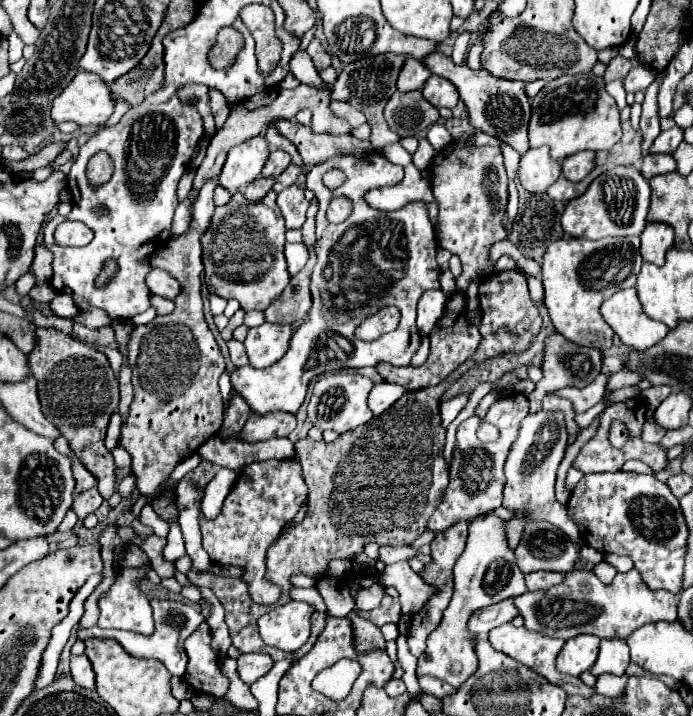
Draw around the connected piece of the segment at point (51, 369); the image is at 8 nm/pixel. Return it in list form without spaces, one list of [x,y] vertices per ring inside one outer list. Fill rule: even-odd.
[[[36,328],[36,346],[28,354],[28,362],[38,380],[38,396],[44,416],[58,428],[70,442],[72,452],[78,454],[82,464],[96,476],[102,498],[110,498],[116,492],[116,474],[114,458],[104,446],[104,436],[110,416],[118,410],[120,392],[118,378],[114,376],[108,358],[100,350],[76,342],[58,330]]]

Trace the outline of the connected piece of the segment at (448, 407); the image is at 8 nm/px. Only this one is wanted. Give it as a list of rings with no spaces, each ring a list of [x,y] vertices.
[[[464,392],[464,394],[456,396],[456,398],[448,398],[448,400],[442,402],[440,410],[442,410],[442,426],[444,428],[448,428],[448,424],[460,414],[460,410],[466,406],[468,398],[470,398],[470,392]]]

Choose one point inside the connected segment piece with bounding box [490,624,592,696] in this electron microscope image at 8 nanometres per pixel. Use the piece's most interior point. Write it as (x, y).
(538, 652)

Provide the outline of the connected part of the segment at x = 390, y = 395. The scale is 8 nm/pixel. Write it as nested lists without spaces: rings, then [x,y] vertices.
[[[380,382],[374,384],[370,396],[368,396],[368,406],[374,412],[374,416],[380,416],[386,412],[406,390],[400,384],[390,384],[390,382]]]

